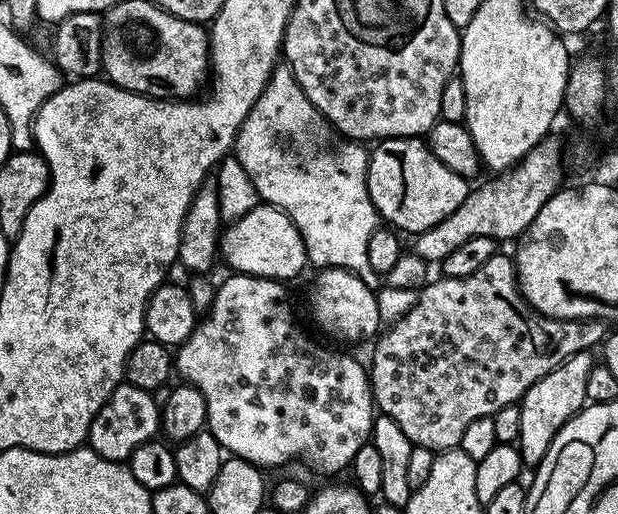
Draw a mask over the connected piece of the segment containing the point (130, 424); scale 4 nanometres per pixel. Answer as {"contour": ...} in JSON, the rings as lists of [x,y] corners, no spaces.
{"contour":[[[122,381],[111,392],[111,396],[99,408],[95,420],[89,429],[88,449],[112,462],[128,463],[131,452],[139,448],[139,444],[154,441],[158,437],[161,425],[161,406],[148,390]]]}

